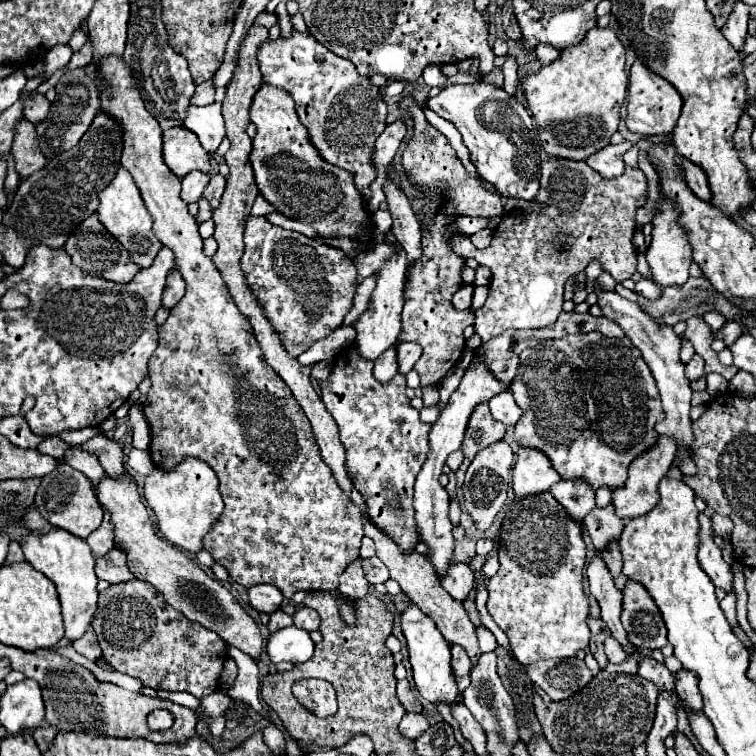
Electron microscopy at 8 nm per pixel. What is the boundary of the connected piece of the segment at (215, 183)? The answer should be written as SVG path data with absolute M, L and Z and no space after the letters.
M214 175L214 177L210 179L210 183L208 183L206 191L204 191L204 197L210 201L212 209L218 207L220 197L222 197L222 191L224 191L224 185L226 185L226 179L224 179L222 175Z

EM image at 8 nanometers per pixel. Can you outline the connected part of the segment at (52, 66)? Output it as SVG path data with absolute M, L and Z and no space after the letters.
M54 45L54 47L46 53L46 57L44 57L44 61L46 61L46 65L44 65L44 75L52 77L56 69L68 65L70 57L72 57L70 45Z

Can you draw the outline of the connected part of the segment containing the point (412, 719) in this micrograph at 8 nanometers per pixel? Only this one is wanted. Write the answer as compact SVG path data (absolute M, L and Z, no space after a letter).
M406 713L404 719L400 721L400 733L410 739L418 739L426 729L428 729L428 721L420 713Z

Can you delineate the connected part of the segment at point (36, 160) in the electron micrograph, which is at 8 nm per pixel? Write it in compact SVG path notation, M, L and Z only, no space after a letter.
M20 119L16 123L14 143L12 143L10 153L14 157L16 173L20 175L20 179L26 179L28 175L32 175L32 171L38 171L40 167L44 167L46 157L38 149L36 131L34 131L34 125L28 119Z

